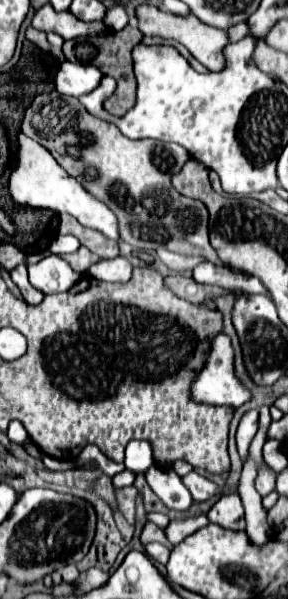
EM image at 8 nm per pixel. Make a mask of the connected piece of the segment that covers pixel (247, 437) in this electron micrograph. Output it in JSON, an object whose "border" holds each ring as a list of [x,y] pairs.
{"border":[[[249,410],[241,418],[241,424],[237,428],[237,448],[239,448],[239,456],[243,462],[249,458],[249,446],[251,446],[255,432],[257,432],[257,416],[259,416],[257,410]]]}

